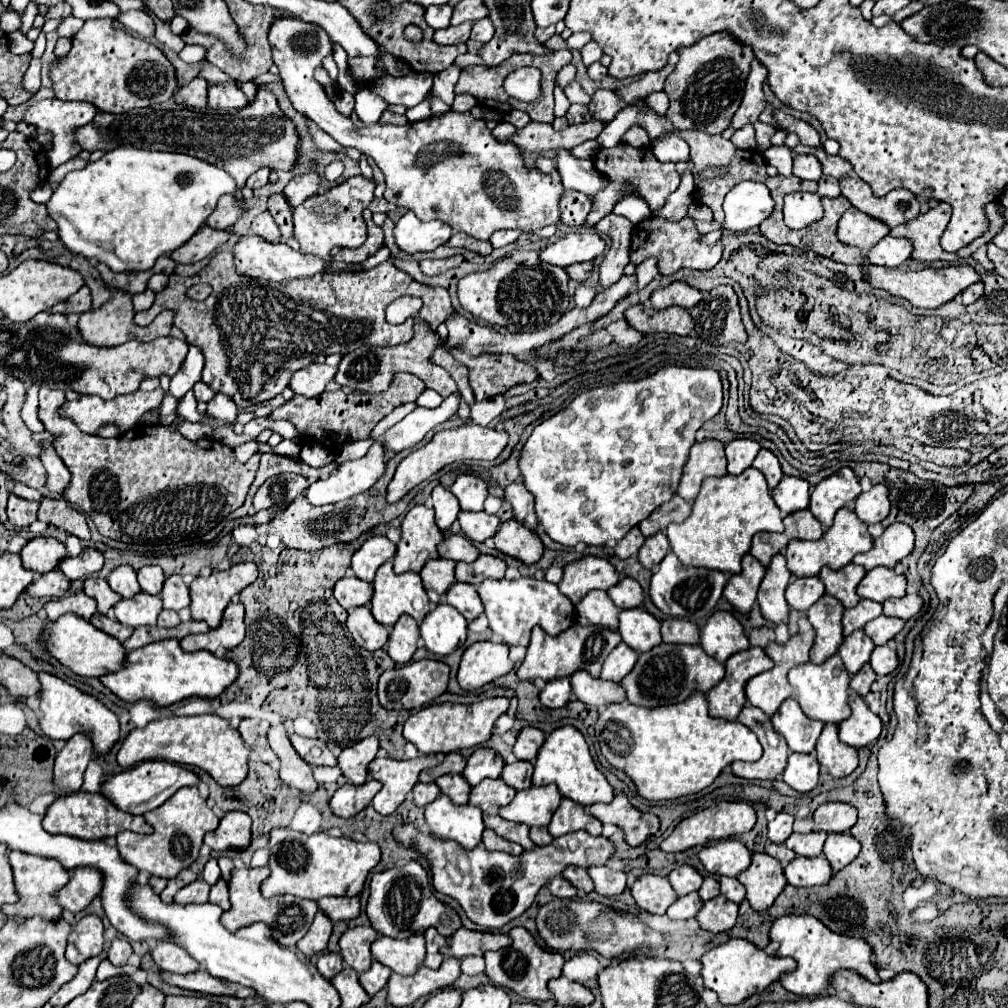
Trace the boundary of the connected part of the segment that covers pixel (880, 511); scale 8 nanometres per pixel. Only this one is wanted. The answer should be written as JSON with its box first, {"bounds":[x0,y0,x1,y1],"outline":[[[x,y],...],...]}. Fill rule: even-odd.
{"bounds":[854,484,890,524],"outline":[[[884,484],[872,486],[872,490],[862,492],[856,498],[856,508],[854,512],[858,518],[866,524],[876,524],[882,522],[890,514],[890,498],[888,498],[888,488]]]}

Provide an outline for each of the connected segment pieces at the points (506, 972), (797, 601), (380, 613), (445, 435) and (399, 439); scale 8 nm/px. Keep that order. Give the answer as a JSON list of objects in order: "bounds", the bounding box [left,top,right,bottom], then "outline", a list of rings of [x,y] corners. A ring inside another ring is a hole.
[{"bounds":[484,928,564,1002],"outline":[[[514,928],[510,932],[510,938],[514,940],[512,946],[498,950],[498,952],[486,952],[484,954],[488,978],[496,986],[500,986],[500,988],[504,986],[504,988],[516,992],[518,996],[522,996],[524,1000],[530,1000],[530,1002],[542,1002],[542,1000],[554,998],[552,992],[548,990],[548,982],[562,974],[564,956],[560,952],[542,950],[526,928]]]},{"bounds":[786,578,824,612],"outline":[[[794,578],[786,588],[786,602],[794,610],[806,612],[824,594],[824,584],[814,578]]]},{"bounds":[370,560,432,628],"outline":[[[390,560],[378,568],[376,578],[374,578],[374,598],[370,602],[370,610],[372,610],[372,614],[374,614],[378,624],[384,624],[384,626],[392,628],[402,614],[412,616],[420,624],[426,618],[426,614],[430,612],[430,608],[432,606],[430,606],[430,600],[426,596],[424,586],[422,586],[420,574],[416,574],[416,572],[396,574],[392,570],[392,562]]]},{"bounds":[386,424,508,504],"outline":[[[464,424],[460,428],[452,428],[452,430],[444,430],[438,432],[426,446],[416,448],[414,452],[410,452],[396,468],[396,474],[392,478],[392,482],[388,484],[388,492],[386,492],[386,500],[390,504],[398,502],[400,498],[404,498],[414,486],[418,486],[420,482],[428,480],[432,474],[440,472],[444,466],[452,464],[452,462],[460,462],[460,460],[494,460],[506,446],[508,442],[508,434],[504,430],[494,430],[494,428],[482,428],[478,424]]]},{"bounds":[382,392,460,454],"outline":[[[454,392],[452,396],[444,398],[438,408],[416,408],[404,420],[394,424],[382,438],[386,454],[398,454],[402,450],[414,448],[422,442],[422,438],[438,424],[446,422],[456,414],[460,402],[460,394]]]}]

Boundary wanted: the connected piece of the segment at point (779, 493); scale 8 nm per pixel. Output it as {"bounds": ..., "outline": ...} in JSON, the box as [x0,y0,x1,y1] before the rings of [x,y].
{"bounds":[772,476,810,516],"outline":[[[784,476],[782,484],[778,484],[772,490],[774,502],[780,508],[780,512],[784,516],[798,512],[798,510],[806,510],[810,504],[810,484],[802,478],[794,478],[794,476]]]}

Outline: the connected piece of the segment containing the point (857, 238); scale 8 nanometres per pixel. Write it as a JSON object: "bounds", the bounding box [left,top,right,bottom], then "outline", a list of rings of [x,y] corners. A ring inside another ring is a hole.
{"bounds":[838,208,888,254],"outline":[[[850,208],[844,212],[838,224],[838,240],[846,246],[858,246],[864,254],[888,234],[888,226],[880,220],[874,220],[856,208]]]}

